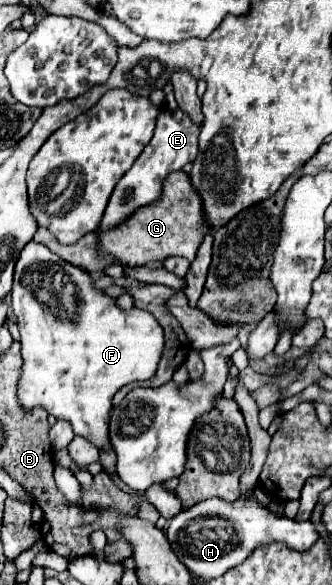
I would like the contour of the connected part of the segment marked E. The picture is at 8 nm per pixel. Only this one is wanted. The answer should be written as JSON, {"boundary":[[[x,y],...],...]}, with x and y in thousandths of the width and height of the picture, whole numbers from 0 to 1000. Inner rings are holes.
{"boundary":[[[542,185],[482,188],[458,239],[416,267],[416,274],[398,280],[398,287],[349,315],[295,393],[349,390],[355,383],[380,379],[416,356],[434,356],[440,349],[458,349],[458,342],[476,342],[476,328],[488,328],[488,308],[512,294],[548,291],[554,280],[578,277],[596,267],[596,229],[602,229],[602,215],[578,212],[578,205]]]}

